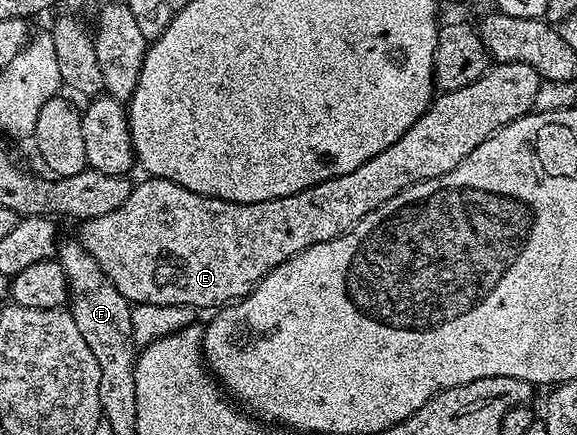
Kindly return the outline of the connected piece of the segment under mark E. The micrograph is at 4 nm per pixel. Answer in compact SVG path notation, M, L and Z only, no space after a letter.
M503 62L494 65L479 80L463 88L438 93L423 116L415 120L415 124L407 128L407 132L403 132L391 148L379 152L379 156L371 156L371 160L367 160L367 164L359 164L355 172L323 180L311 188L303 188L303 192L275 200L239 204L196 194L166 178L142 177L142 182L134 185L131 196L127 196L115 212L107 212L98 218L86 218L80 223L80 244L84 250L91 252L91 256L95 256L95 264L107 272L111 284L115 284L115 288L119 288L131 304L189 305L196 308L228 306L236 299L246 298L261 283L263 276L279 268L279 264L302 254L315 244L330 242L332 238L347 233L363 216L387 204L391 196L399 196L399 192L411 188L416 182L451 172L451 168L475 152L475 148L479 148L479 144L483 144L483 140L490 138L496 130L502 130L516 118L530 113L536 107L533 105L537 102L541 86L543 79L535 68L531 68L531 64Z

